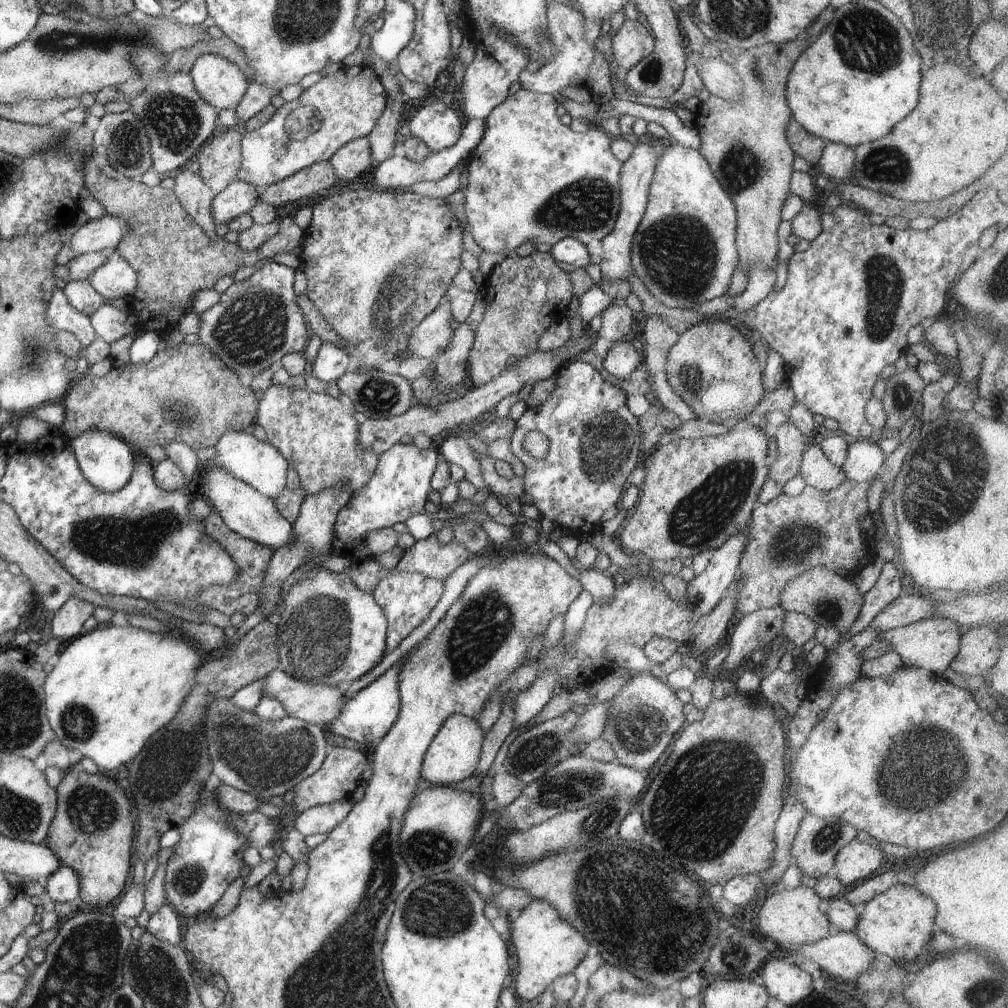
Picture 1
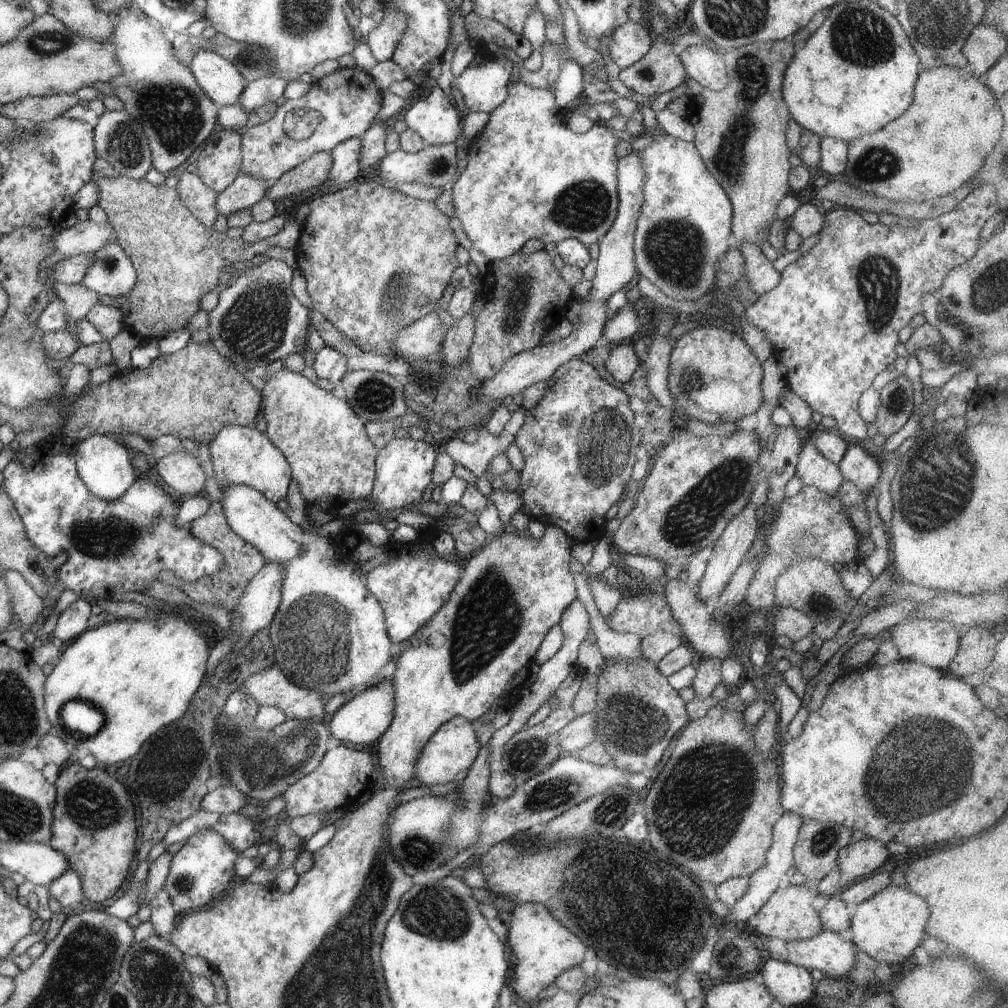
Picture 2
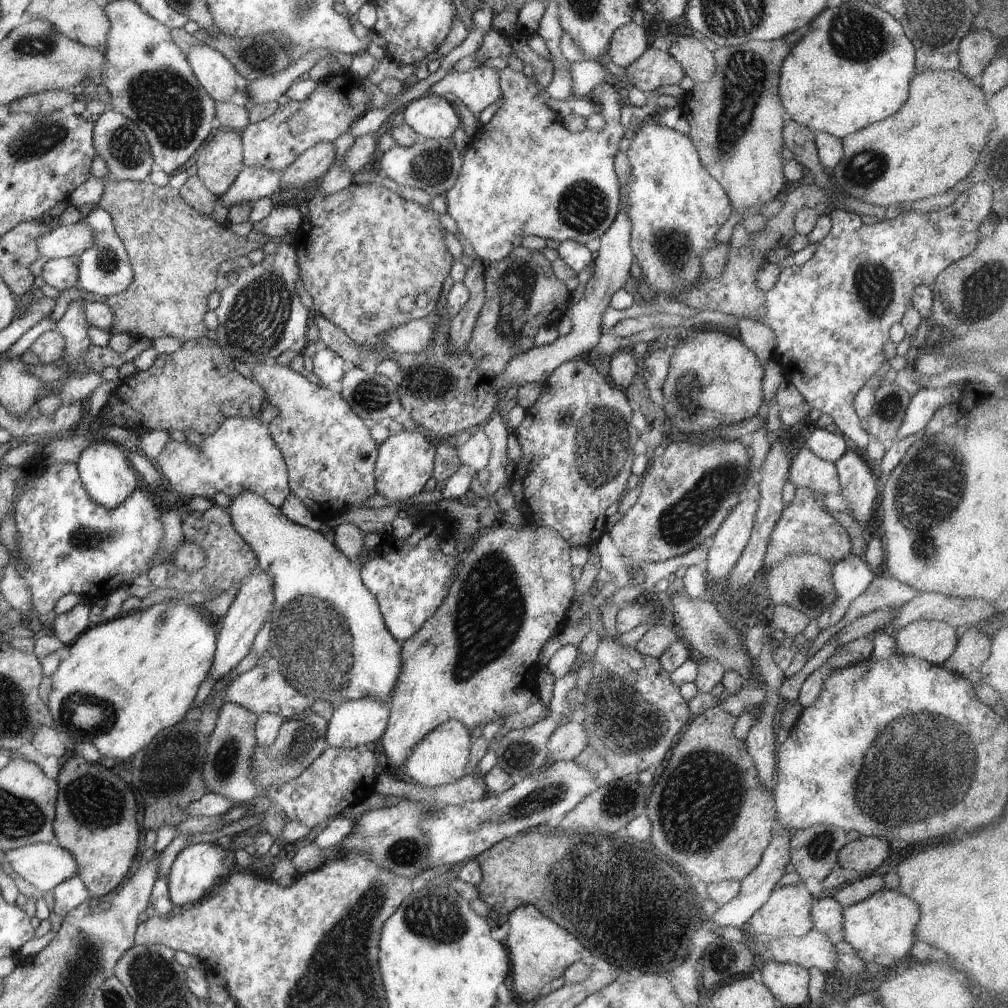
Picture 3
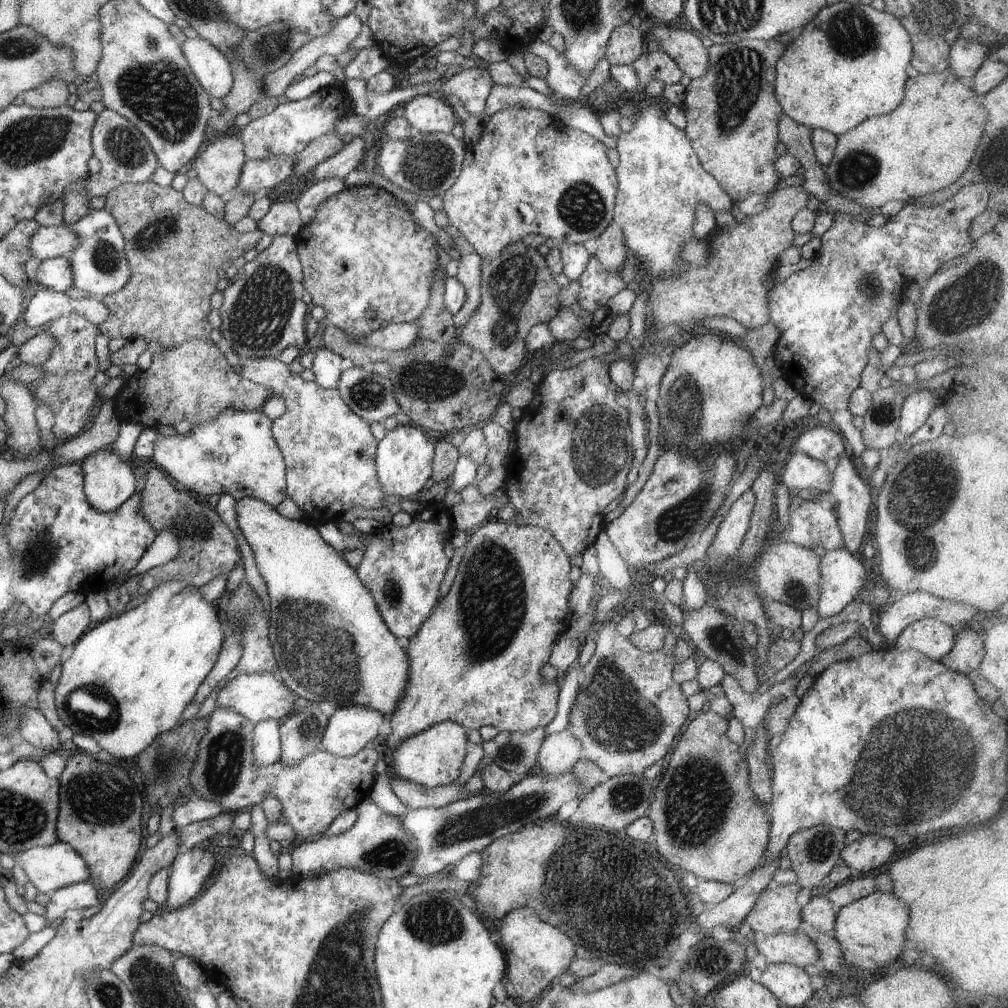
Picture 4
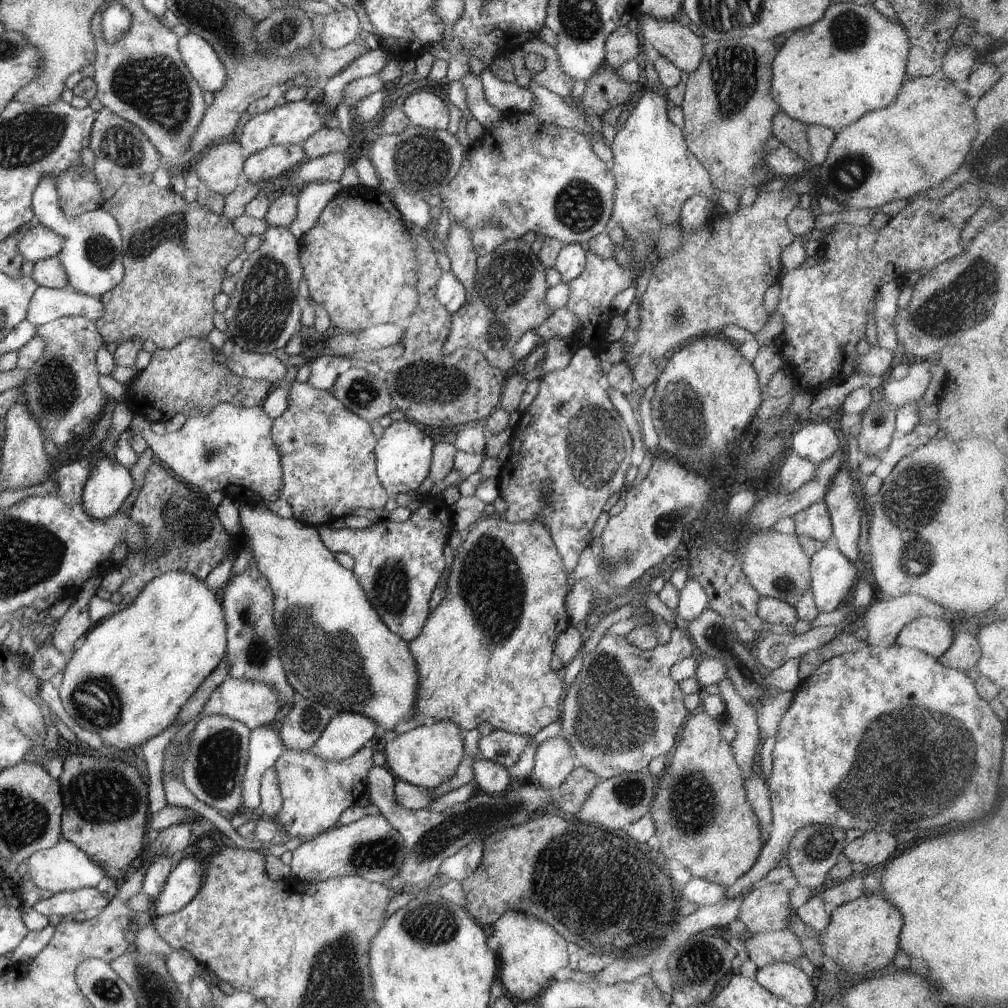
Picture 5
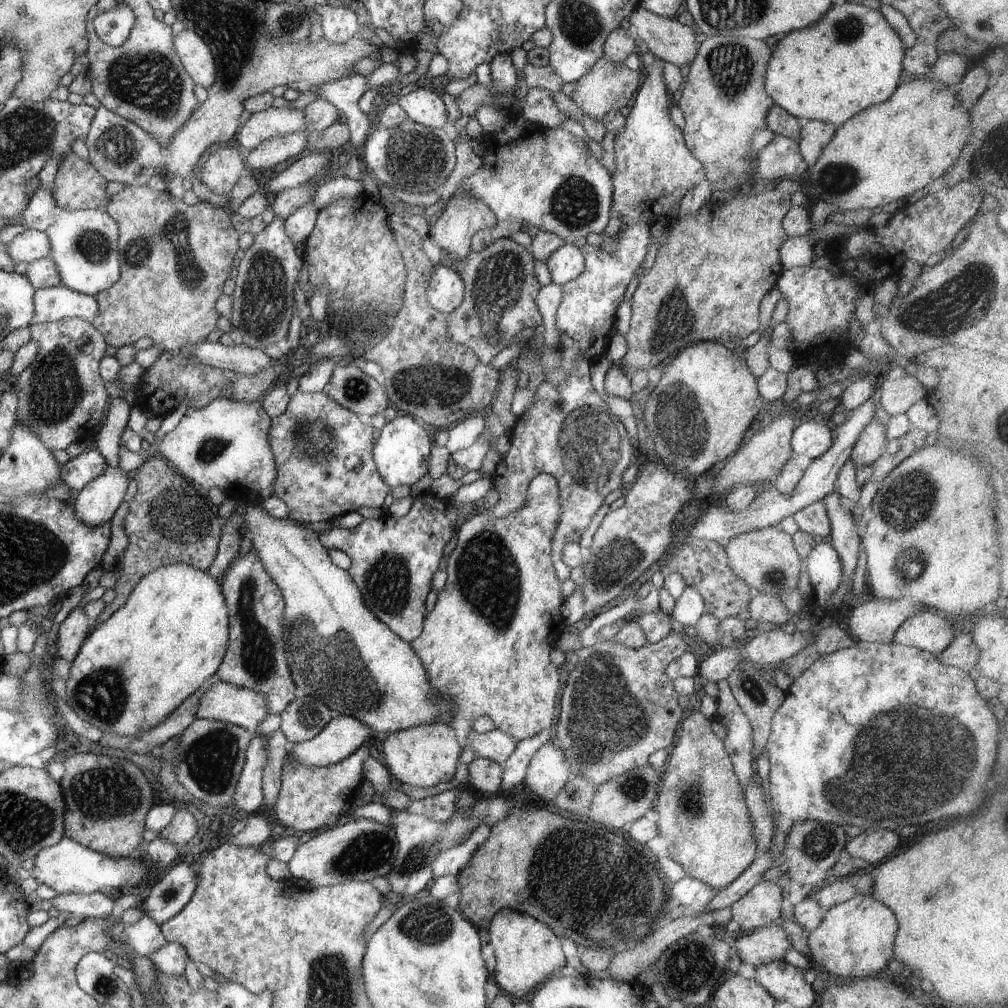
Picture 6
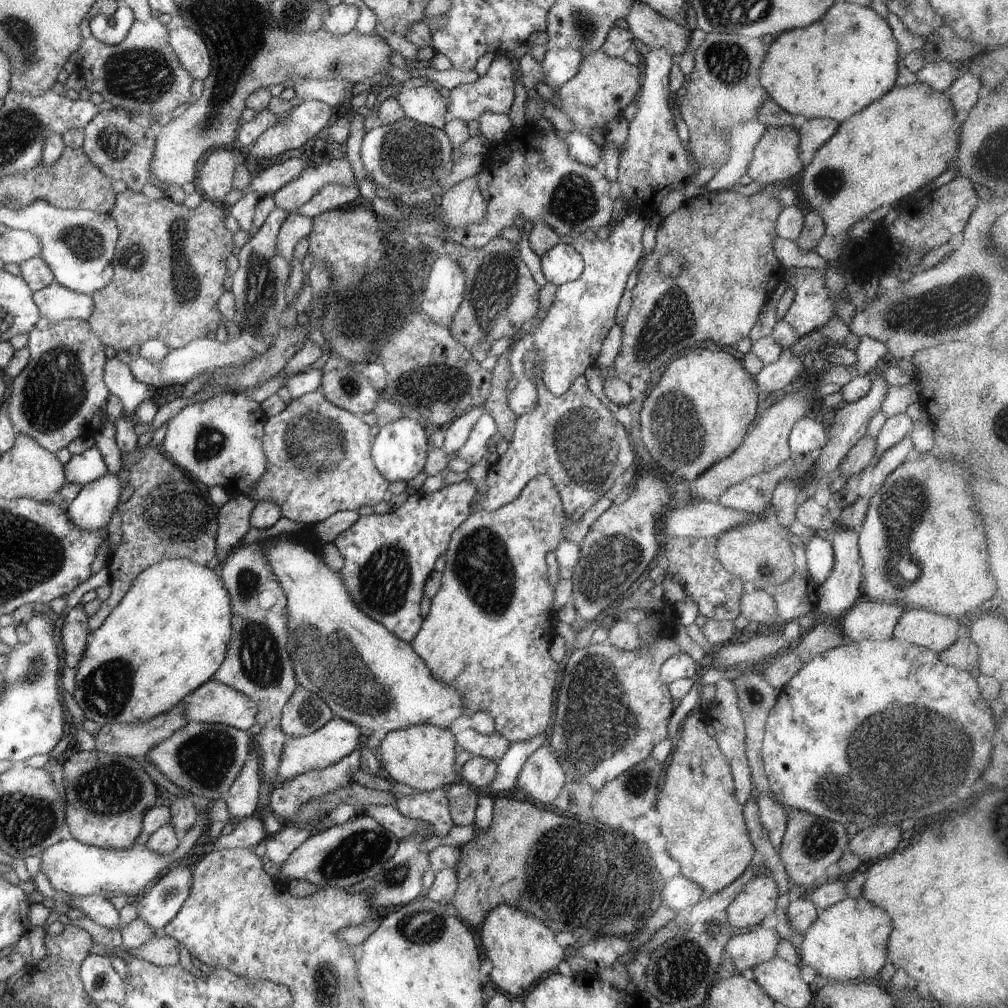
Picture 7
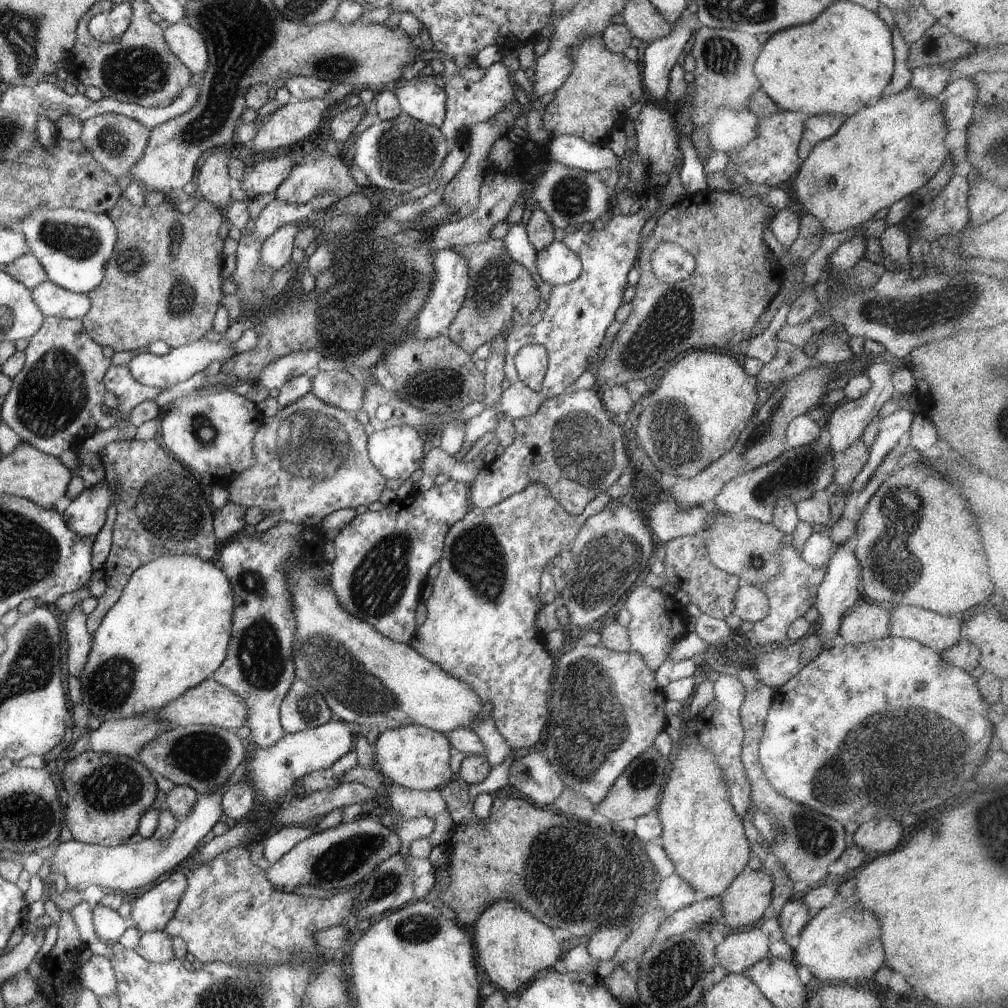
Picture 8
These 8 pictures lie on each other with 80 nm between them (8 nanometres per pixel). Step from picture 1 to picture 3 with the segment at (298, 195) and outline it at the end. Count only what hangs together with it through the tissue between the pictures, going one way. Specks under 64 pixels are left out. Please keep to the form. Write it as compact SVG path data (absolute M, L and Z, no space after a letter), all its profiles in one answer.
M318 143L303 152L296 160L281 172L281 188L300 188L308 182L320 180L335 163L333 143Z

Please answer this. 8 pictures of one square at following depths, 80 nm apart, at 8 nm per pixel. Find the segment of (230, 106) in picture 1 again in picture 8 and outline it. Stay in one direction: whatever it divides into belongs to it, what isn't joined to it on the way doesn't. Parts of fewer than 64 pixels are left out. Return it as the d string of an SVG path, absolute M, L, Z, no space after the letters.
M185 21L172 23L164 30L171 52L187 66L191 72L203 74L210 66L210 54L207 52L206 38L198 29Z

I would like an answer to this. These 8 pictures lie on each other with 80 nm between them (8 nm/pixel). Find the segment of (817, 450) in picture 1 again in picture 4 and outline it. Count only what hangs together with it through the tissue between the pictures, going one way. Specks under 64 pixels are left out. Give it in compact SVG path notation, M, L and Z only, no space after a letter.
M795 451L789 457L780 474L780 482L788 489L819 493L831 491L833 474L822 460L816 460L802 451Z

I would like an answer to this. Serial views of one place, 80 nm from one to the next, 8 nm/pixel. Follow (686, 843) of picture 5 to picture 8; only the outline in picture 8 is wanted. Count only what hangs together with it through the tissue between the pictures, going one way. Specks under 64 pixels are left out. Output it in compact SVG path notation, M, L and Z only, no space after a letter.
M688 729L685 734L688 738L682 744L676 760L670 765L669 776L661 793L661 802L658 804L658 818L664 824L664 840L662 844L668 858L675 866L675 873L682 878L697 895L703 899L716 898L728 889L728 886L743 871L748 869L751 848L746 840L743 823L730 804L728 786L720 776L720 768L716 768L716 758L696 740L696 731Z

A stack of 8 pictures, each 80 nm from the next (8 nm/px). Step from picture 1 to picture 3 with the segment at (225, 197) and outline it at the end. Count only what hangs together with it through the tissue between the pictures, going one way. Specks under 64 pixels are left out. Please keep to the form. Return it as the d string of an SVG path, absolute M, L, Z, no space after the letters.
M245 166L225 193L228 204L232 206L270 197L278 193L280 188L281 173L264 167Z

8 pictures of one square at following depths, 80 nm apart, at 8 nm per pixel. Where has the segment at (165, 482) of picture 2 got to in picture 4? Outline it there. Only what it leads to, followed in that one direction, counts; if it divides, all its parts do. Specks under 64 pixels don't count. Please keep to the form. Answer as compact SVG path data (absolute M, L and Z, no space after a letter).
M224 409L216 420L194 423L192 434L158 435L150 464L160 465L180 488L207 500L220 495L230 495L237 501L256 497L276 509L287 497L287 478L284 457L272 434L272 423L261 409Z

